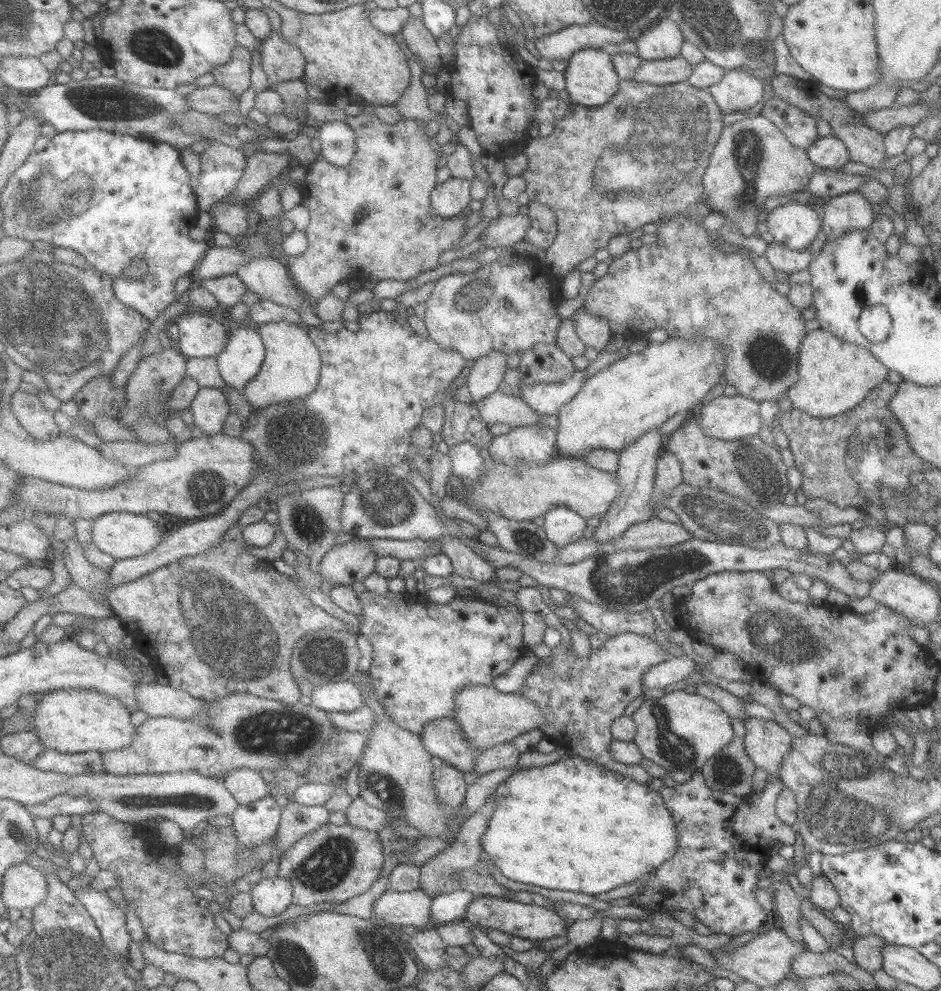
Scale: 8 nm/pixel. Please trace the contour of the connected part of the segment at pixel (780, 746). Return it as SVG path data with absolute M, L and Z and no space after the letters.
M747 717L742 720L745 728L745 736L742 738L743 747L747 756L754 762L757 769L763 769L767 778L777 777L780 762L791 749L791 736L785 731L785 728L778 726L775 721L764 720L755 717Z

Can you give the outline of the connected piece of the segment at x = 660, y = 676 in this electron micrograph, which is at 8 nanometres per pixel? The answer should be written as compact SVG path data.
M687 656L659 662L659 664L651 666L644 675L642 681L643 691L648 688L663 689L665 686L673 684L673 682L688 680L698 669L697 664L689 660Z

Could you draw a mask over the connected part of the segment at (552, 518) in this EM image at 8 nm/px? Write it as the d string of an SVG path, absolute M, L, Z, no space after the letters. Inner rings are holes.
M565 506L552 508L543 518L548 537L561 547L583 539L583 528L589 523L578 512Z

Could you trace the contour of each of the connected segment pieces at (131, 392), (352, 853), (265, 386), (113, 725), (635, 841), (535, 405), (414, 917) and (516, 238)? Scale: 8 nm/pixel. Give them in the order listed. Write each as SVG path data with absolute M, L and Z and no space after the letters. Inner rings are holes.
M173 348L159 349L156 353L144 357L139 363L137 370L131 375L126 384L127 404L120 408L119 420L125 427L134 430L138 435L138 442L146 444L175 444L182 443L168 430L168 420L171 410L169 399L172 398L174 390L188 376L188 357L183 353L175 352Z
M328 822L319 830L305 835L284 852L279 859L277 874L286 880L291 880L291 884L294 885L295 905L311 906L311 904L319 904L319 902L345 902L345 900L365 894L373 886L373 882L379 878L379 874L383 870L386 859L378 832L357 828L349 822L341 826Z
M286 320L260 325L257 329L266 344L266 359L261 372L243 390L252 407L271 407L273 404L303 400L305 396L311 396L320 383L322 353L310 333L298 323Z
M72 688L42 694L32 720L37 728L36 738L47 749L67 754L91 751L104 754L127 748L138 739L139 730L131 722L131 713L123 701L107 693Z
M576 754L562 758L555 764L515 769L515 772L500 784L500 787L494 792L494 796L496 796L495 812L492 812L487 832L482 836L483 848L486 857L500 868L502 875L518 883L525 882L525 884L535 884L535 886L553 888L553 890L557 888L557 890L566 892L584 892L591 896L595 894L599 896L601 892L607 892L611 888L619 886L619 884L627 884L627 882L642 879L641 876L643 878L649 876L657 867L670 859L677 848L674 820L671 818L670 812L664 807L662 798L657 791L650 790L648 783L631 780L630 777L617 772L614 773L611 769Z
M584 371L559 383L525 384L519 382L520 398L525 400L535 412L547 416L558 416L559 411L570 404L582 392Z
M385 890L373 903L372 918L391 926L408 925L417 930L437 927L432 920L433 899L423 890Z
M501 214L479 236L484 248L509 248L525 240L528 228L531 226L529 215Z

